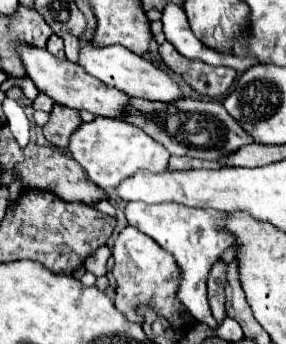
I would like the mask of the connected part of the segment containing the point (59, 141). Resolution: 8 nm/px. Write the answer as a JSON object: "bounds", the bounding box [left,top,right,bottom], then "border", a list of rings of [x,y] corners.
{"bounds":[42,105,82,149],"border":[[[54,105],[54,109],[50,111],[50,121],[44,125],[42,133],[50,145],[66,149],[68,139],[78,129],[78,125],[82,125],[82,119],[76,109]]]}

